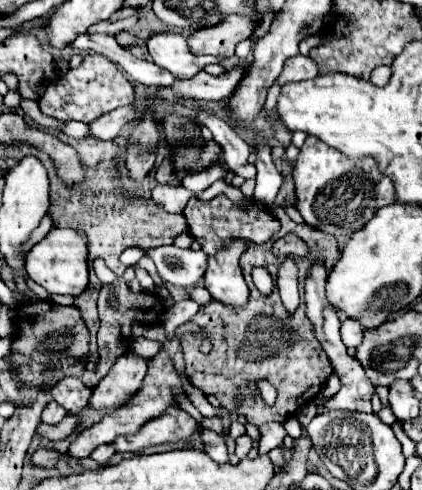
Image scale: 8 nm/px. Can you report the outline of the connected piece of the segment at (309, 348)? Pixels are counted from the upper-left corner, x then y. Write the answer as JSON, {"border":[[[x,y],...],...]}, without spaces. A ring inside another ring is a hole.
{"border":[[[272,206],[272,210],[274,210],[276,218],[280,220],[282,230],[266,244],[260,244],[260,246],[250,244],[248,252],[242,256],[242,270],[244,270],[244,276],[246,276],[246,282],[250,288],[248,304],[244,304],[242,308],[230,308],[222,302],[210,302],[206,308],[198,310],[198,314],[192,320],[198,322],[202,326],[202,330],[208,334],[208,338],[212,342],[210,354],[200,352],[200,342],[202,342],[200,332],[184,334],[184,338],[182,338],[188,380],[198,390],[202,390],[202,394],[206,394],[206,396],[214,394],[228,412],[246,416],[248,422],[254,426],[260,426],[264,422],[284,422],[298,408],[314,402],[316,396],[320,394],[322,384],[332,374],[330,360],[326,358],[324,350],[320,348],[320,342],[314,338],[310,320],[304,316],[304,300],[298,306],[294,316],[284,316],[280,320],[262,316],[256,312],[258,304],[276,306],[278,298],[274,296],[274,300],[270,300],[256,290],[252,276],[250,276],[252,268],[262,266],[276,278],[276,270],[278,270],[282,258],[276,258],[272,254],[272,244],[274,244],[274,240],[278,240],[286,234],[296,234],[296,222],[292,222],[286,216],[286,212],[282,212],[282,208]],[[258,380],[268,380],[276,388],[278,396],[272,406],[266,404],[258,392],[252,392],[248,388],[248,382],[256,384]]]}

